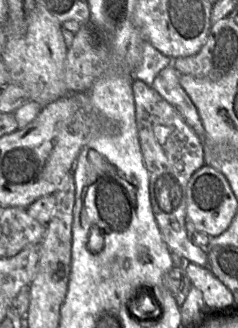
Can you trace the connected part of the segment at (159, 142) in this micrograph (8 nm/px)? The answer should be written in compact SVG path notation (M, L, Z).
M141 80L132 82L138 138L149 174L149 195L155 220L171 252L189 263L208 267L205 249L193 244L186 230L186 188L195 171L204 165L203 141L185 122L177 109L153 87Z

